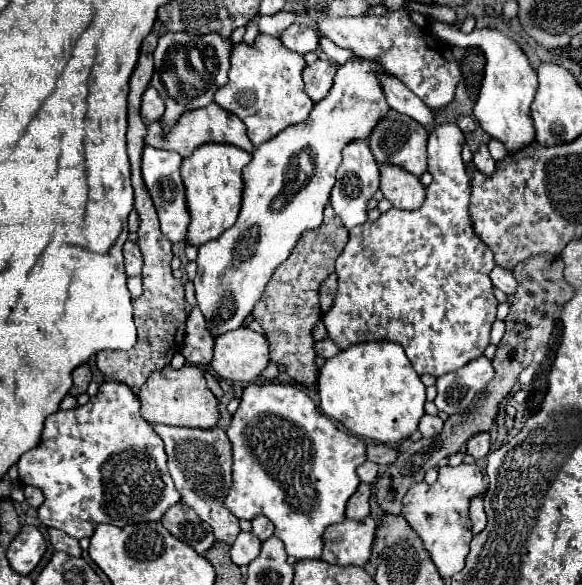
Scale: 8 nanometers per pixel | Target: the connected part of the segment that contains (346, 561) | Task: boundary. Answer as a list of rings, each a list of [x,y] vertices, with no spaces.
[[[346,518],[340,524],[332,524],[324,532],[322,558],[338,566],[364,566],[372,554],[376,526],[374,518],[360,522]]]

